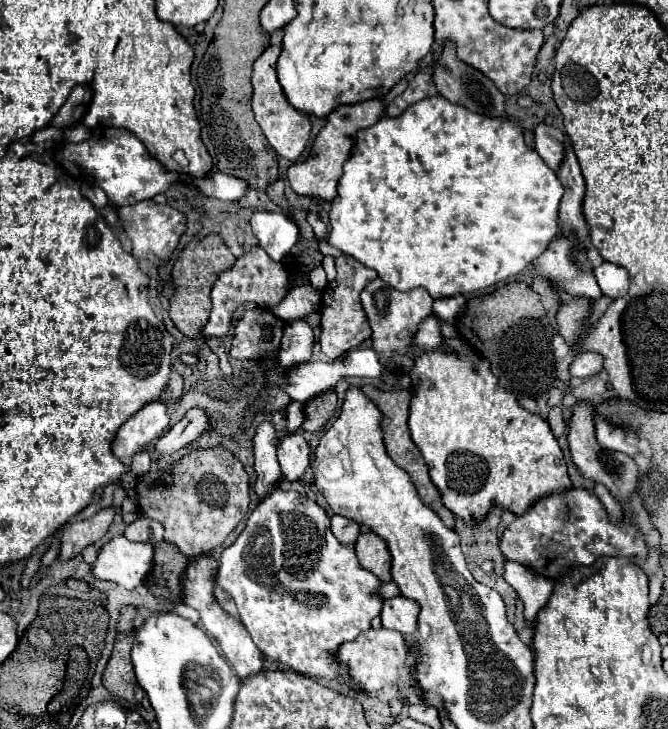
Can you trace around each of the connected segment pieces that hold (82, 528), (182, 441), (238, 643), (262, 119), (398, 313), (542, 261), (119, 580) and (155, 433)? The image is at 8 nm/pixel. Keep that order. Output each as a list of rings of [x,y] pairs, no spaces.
[[[103,508],[99,512],[95,512],[89,520],[73,520],[63,528],[63,536],[61,536],[61,552],[59,552],[59,560],[67,562],[71,558],[75,558],[77,554],[81,554],[81,550],[89,544],[95,544],[111,526],[115,516],[115,508]]]
[[[191,408],[185,418],[181,422],[177,422],[171,430],[167,430],[167,434],[163,434],[157,444],[155,444],[155,454],[161,456],[169,456],[175,454],[177,450],[181,450],[183,446],[191,444],[193,440],[197,440],[201,434],[205,434],[209,430],[209,416],[205,410],[201,408]]]
[[[197,556],[189,562],[185,574],[181,576],[181,588],[183,588],[183,602],[191,608],[195,608],[201,616],[201,624],[203,628],[217,640],[219,648],[221,648],[221,654],[229,660],[229,664],[235,668],[235,672],[241,676],[241,678],[247,678],[255,672],[261,670],[263,666],[263,654],[259,652],[259,648],[253,644],[249,632],[243,628],[243,624],[227,614],[219,604],[217,604],[217,598],[213,594],[215,590],[215,572],[217,572],[219,564],[213,556]]]
[[[269,46],[257,58],[257,62],[253,66],[253,112],[255,112],[255,120],[263,128],[263,134],[269,140],[269,144],[273,146],[273,150],[281,158],[287,158],[289,162],[297,162],[299,156],[303,154],[307,142],[309,142],[311,120],[309,120],[307,114],[297,112],[285,100],[285,94],[281,90],[281,84],[277,82],[277,70],[275,70],[275,62],[277,62],[279,54],[281,54],[281,46]]]
[[[377,278],[371,284],[367,284],[367,288],[363,288],[361,302],[371,326],[371,350],[379,352],[381,360],[391,360],[395,352],[407,352],[407,348],[411,348],[411,338],[415,338],[415,330],[419,330],[419,324],[431,314],[433,298],[423,288],[399,292]]]
[[[557,236],[549,244],[549,248],[543,252],[543,256],[535,258],[533,264],[537,266],[541,276],[557,282],[557,286],[567,290],[569,294],[589,296],[589,298],[597,300],[603,296],[603,292],[599,292],[599,284],[593,276],[593,268],[587,260],[587,254],[583,254],[583,252],[579,254],[581,268],[569,260],[573,244],[575,242],[571,242],[571,238]]]
[[[117,536],[107,542],[91,566],[95,578],[111,580],[127,590],[143,584],[153,568],[155,546],[147,542],[131,542],[125,536]]]
[[[153,400],[143,406],[143,410],[135,412],[119,430],[113,440],[113,454],[117,458],[129,458],[135,452],[147,448],[153,440],[157,440],[169,426],[167,408],[163,402]]]

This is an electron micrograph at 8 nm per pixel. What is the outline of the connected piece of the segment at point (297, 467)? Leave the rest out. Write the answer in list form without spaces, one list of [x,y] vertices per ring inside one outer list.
[[[299,432],[287,434],[279,446],[277,446],[277,460],[281,464],[281,472],[289,482],[295,482],[301,478],[301,474],[309,466],[309,454],[311,448],[307,440]]]

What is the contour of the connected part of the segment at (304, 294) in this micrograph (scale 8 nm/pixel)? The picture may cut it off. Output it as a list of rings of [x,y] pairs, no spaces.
[[[307,282],[303,286],[293,286],[289,294],[271,312],[285,322],[299,318],[305,320],[309,314],[319,310],[319,304],[321,304],[321,292]]]

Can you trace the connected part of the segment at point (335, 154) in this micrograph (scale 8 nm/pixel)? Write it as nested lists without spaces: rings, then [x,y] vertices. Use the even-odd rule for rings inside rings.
[[[373,98],[373,100],[365,100],[365,102],[357,102],[357,104],[343,104],[343,106],[335,108],[327,116],[327,122],[321,128],[321,132],[317,134],[315,144],[311,148],[311,156],[305,162],[293,164],[287,170],[291,188],[303,196],[317,196],[321,200],[333,200],[337,194],[337,182],[343,174],[343,162],[349,158],[349,152],[353,148],[355,134],[359,130],[379,122],[381,114],[383,114],[381,98]]]

